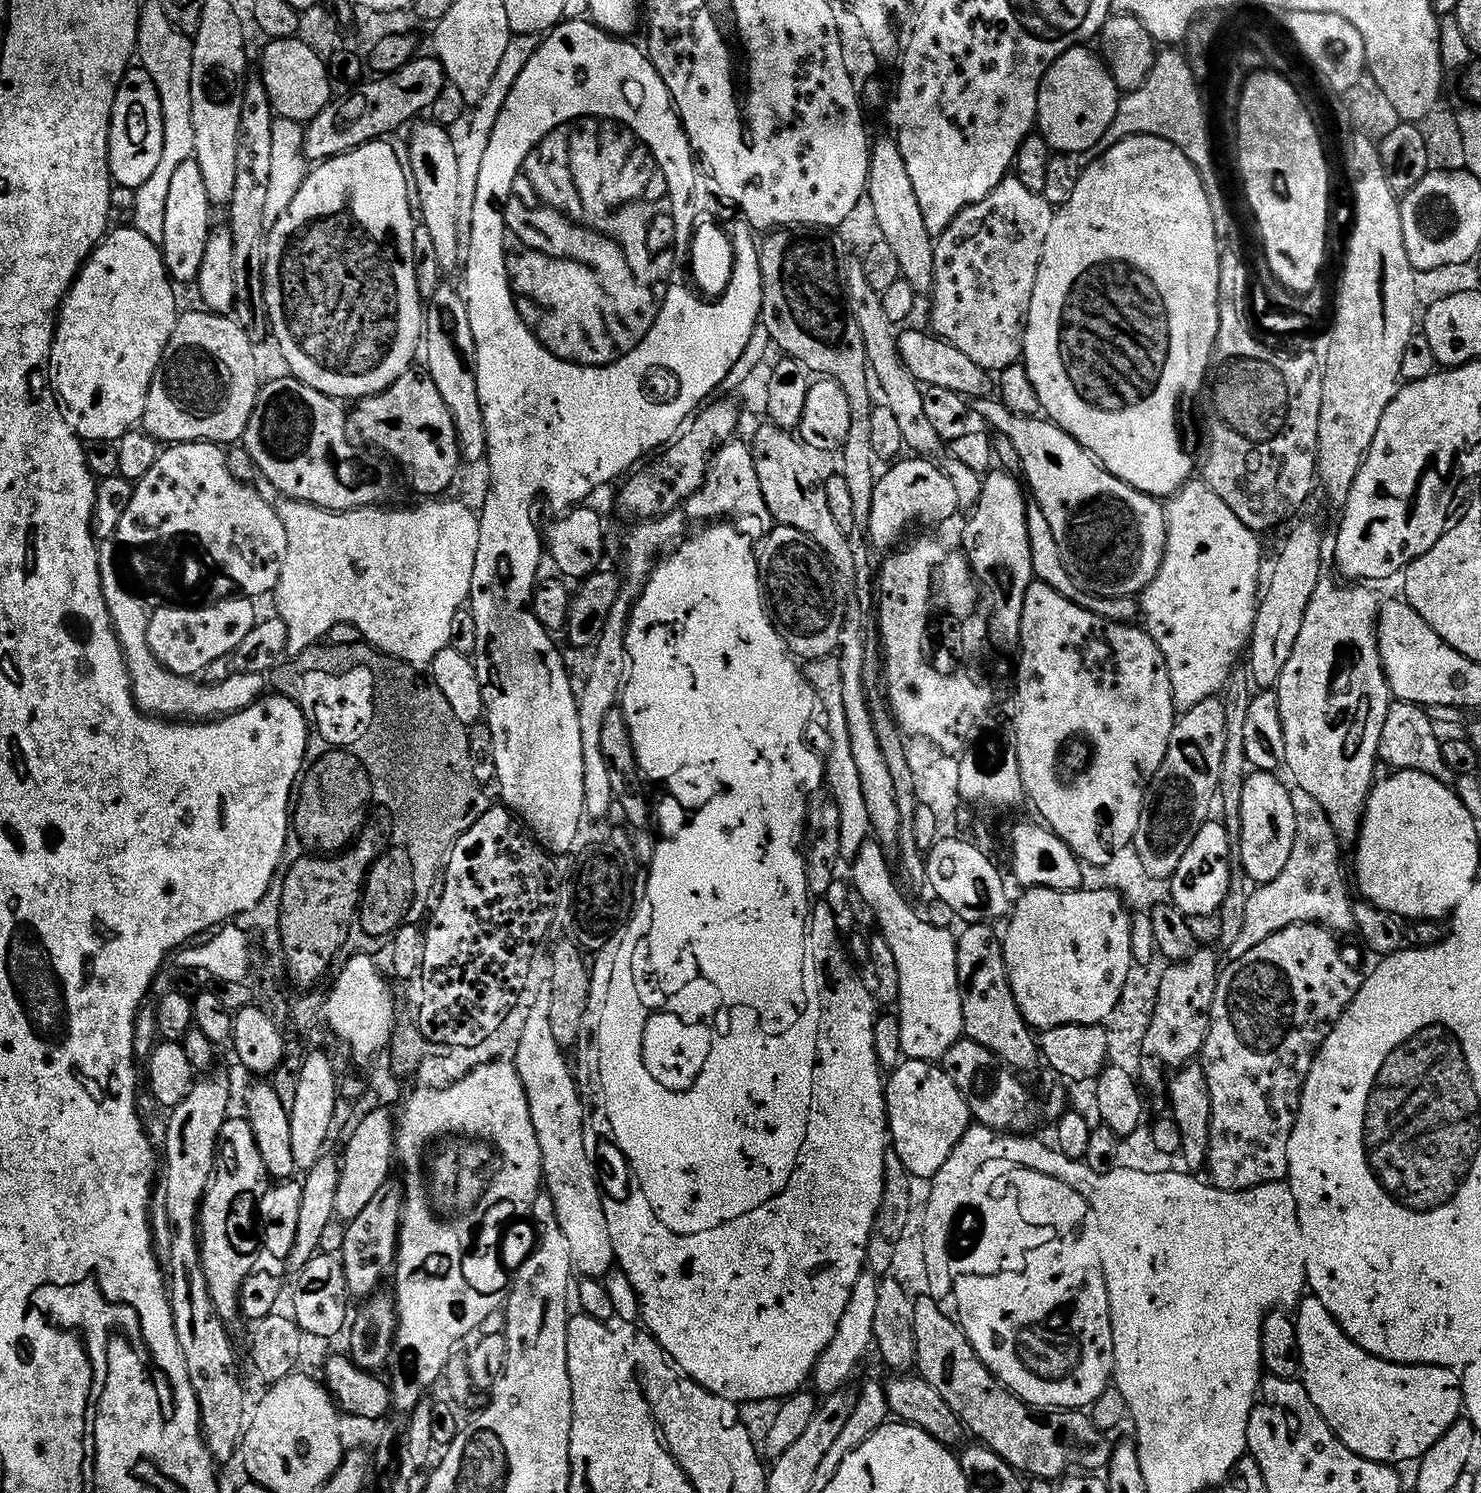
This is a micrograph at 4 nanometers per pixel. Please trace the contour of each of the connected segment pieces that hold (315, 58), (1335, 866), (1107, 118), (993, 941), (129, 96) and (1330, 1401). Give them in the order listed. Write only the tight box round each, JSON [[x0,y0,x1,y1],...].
[[262,37,332,124],[1230,798,1356,960],[1038,46,1122,154],[956,922,1042,1073],[108,66,164,190],[1294,1294,1464,1466]]

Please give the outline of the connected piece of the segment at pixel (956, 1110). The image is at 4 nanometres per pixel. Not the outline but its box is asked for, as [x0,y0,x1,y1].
[886,1059,974,1180]

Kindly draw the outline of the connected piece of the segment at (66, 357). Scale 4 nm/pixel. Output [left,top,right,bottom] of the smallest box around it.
[52,226,178,442]

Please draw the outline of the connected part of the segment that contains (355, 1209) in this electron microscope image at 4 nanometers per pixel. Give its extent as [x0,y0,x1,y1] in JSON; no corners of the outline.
[336,1107,397,1222]

